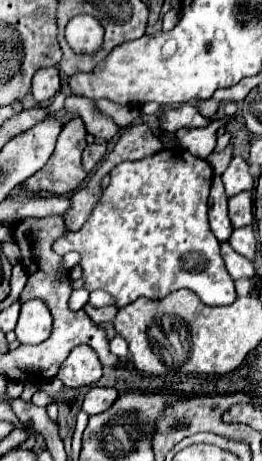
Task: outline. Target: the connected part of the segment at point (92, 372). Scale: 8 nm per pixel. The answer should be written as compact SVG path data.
M86 344L76 346L68 354L68 358L64 360L58 372L58 378L68 388L80 388L80 386L94 384L100 380L100 376L102 376L102 364L96 352Z

